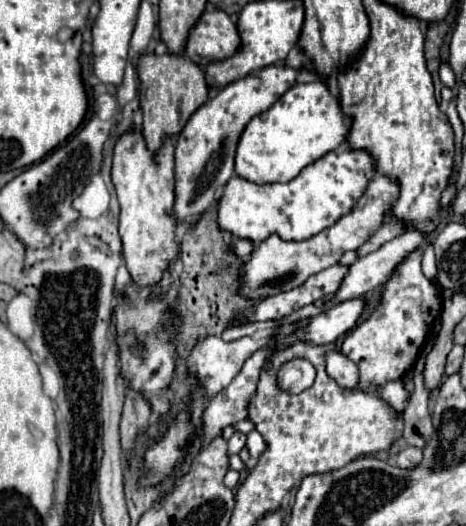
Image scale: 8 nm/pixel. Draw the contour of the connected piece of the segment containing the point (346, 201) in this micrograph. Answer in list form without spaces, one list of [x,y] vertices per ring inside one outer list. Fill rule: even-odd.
[[[343,150],[341,154],[329,152],[305,166],[297,178],[285,184],[259,186],[245,178],[231,176],[217,202],[217,224],[235,238],[247,238],[253,244],[259,244],[269,234],[277,234],[283,240],[305,240],[333,226],[337,218],[353,210],[357,198],[365,192],[373,176],[373,158],[365,150]]]

